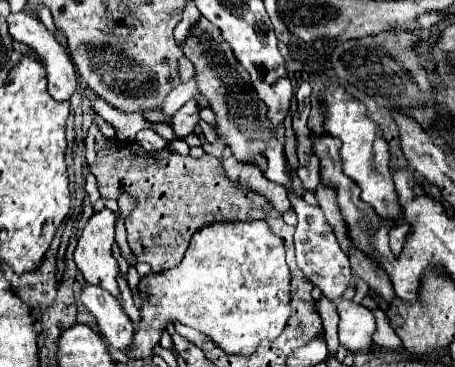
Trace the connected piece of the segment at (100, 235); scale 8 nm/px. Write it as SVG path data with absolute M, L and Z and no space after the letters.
M105 208L101 212L95 212L89 218L89 222L87 222L79 242L77 242L77 248L75 248L75 264L81 270L87 284L101 286L103 290L107 290L115 298L121 298L119 284L117 284L119 262L113 256L113 244L115 244L115 214L109 208Z

